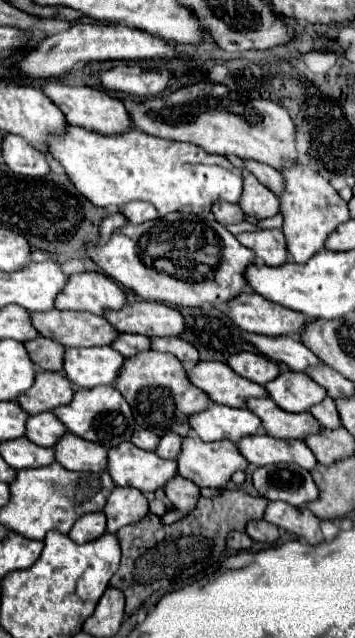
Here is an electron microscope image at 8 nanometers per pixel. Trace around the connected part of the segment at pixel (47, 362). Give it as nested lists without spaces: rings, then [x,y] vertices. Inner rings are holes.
[[[37,336],[29,342],[25,342],[23,346],[29,352],[29,356],[31,356],[31,360],[35,362],[37,368],[41,368],[41,370],[61,370],[63,352],[65,352],[65,348],[61,344],[55,344],[49,338]]]

